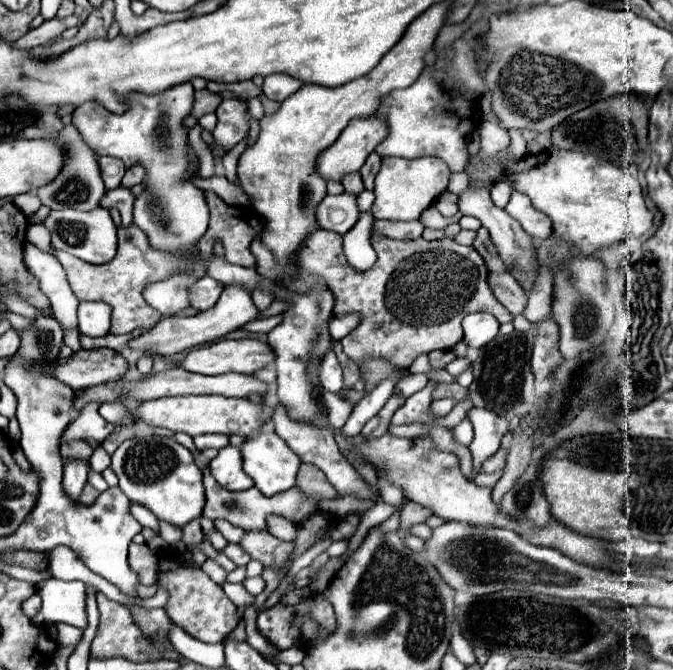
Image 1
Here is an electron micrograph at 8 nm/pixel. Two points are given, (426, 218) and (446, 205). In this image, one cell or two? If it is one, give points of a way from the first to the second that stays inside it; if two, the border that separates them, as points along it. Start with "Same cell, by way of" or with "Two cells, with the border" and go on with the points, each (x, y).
Two cells, with the border (433, 204), (434, 207), (436, 207), (436, 209), (444, 217), (454, 217), (456, 213), (459, 211)

